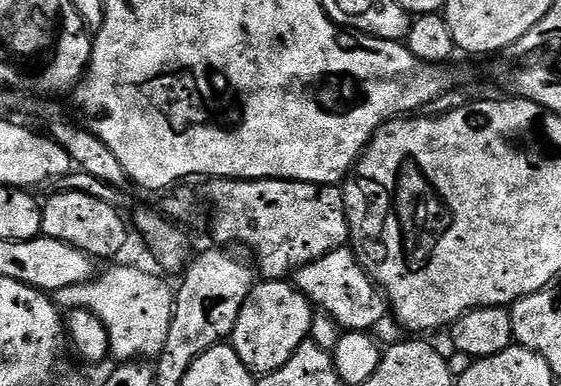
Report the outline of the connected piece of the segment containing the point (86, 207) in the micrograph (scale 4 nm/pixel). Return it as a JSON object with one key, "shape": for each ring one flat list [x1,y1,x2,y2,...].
{"shape":[[66,190,64,192,53,192,53,195,50,196,49,199,44,199,43,205,41,207,41,234,44,235,44,237,47,238,54,238,55,240,63,240,67,244,71,244,75,248,79,248,83,252,87,252,89,254,89,257,94,260,100,260,100,258,113,258,116,256,117,253,120,252,121,249,125,246,125,241,129,238,129,230,130,227,127,225,125,227,125,222,123,219,121,219,121,214,119,211,116,210,115,207,112,206,109,202,104,202,101,198,96,198,96,193,90,192,87,194,84,194,83,192,71,192,70,190]]}

